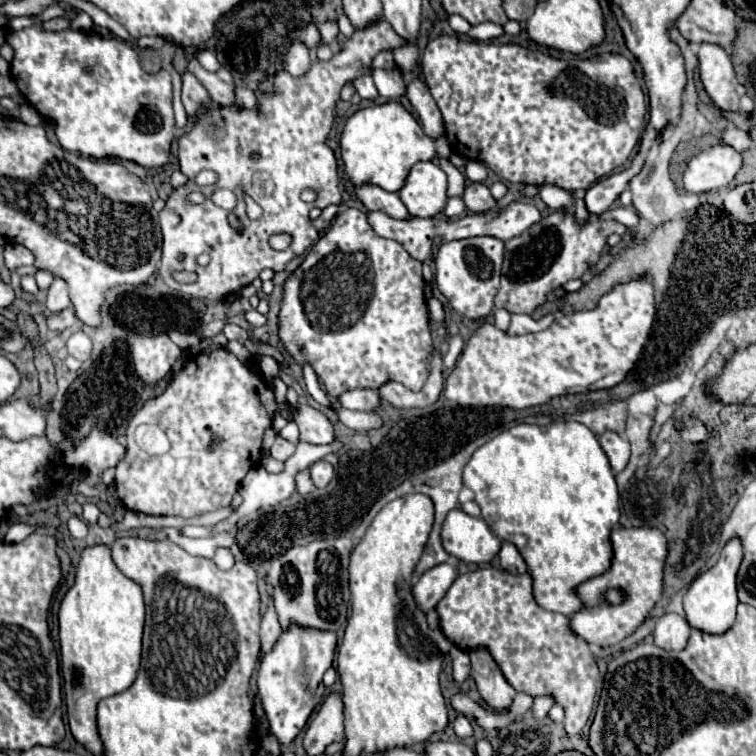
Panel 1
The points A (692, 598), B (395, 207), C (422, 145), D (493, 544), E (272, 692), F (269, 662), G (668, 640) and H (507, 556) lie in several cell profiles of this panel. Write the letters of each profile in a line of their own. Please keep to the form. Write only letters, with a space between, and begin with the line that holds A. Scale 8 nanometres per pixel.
A
B
C
D
E F
G
H

